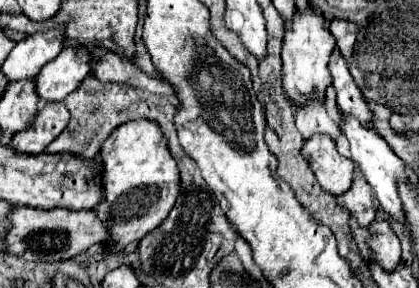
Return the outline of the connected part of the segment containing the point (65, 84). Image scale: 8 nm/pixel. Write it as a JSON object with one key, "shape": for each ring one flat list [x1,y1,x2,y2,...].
{"shape":[[80,44,64,48,54,60,42,66,36,76,36,92,46,102,60,102,92,74,92,56]]}

